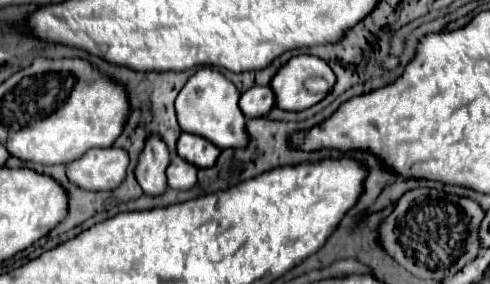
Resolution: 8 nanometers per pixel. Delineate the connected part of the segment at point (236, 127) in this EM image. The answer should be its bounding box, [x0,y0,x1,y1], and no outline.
[176,67,250,149]

